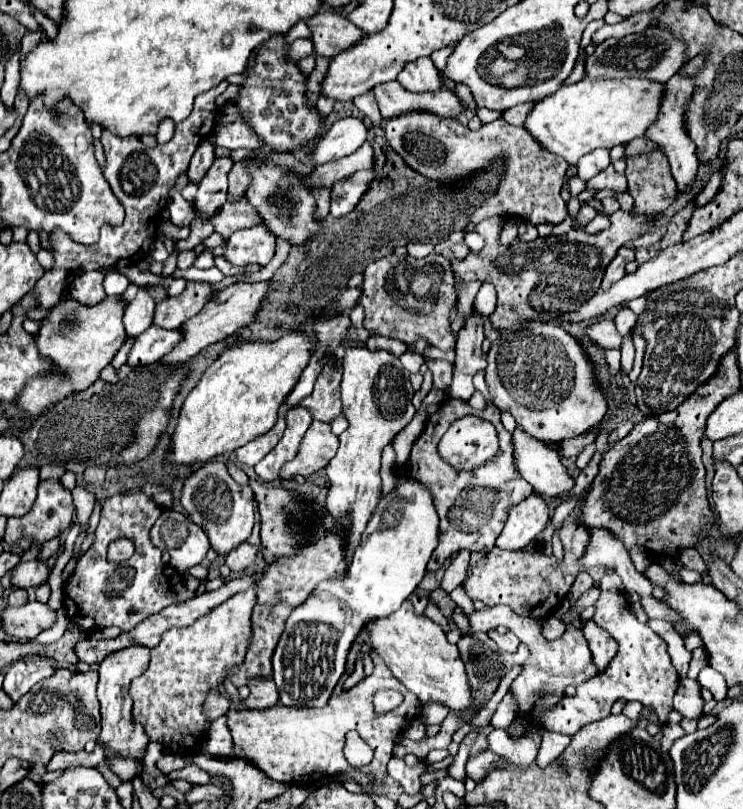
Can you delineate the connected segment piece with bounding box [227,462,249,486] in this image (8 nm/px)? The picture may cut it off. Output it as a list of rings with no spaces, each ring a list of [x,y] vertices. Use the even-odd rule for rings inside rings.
[[[227,462],[227,470],[229,470],[231,478],[233,478],[237,484],[241,484],[241,486],[249,486],[249,478],[247,478],[247,474],[245,474],[239,466],[235,466],[233,462]]]

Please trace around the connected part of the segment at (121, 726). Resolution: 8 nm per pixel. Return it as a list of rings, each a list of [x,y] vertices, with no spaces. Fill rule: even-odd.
[[[133,644],[129,648],[123,648],[119,652],[107,654],[107,658],[99,666],[99,686],[97,686],[97,698],[101,702],[101,734],[99,742],[105,748],[105,758],[117,758],[119,754],[125,758],[141,758],[147,748],[147,736],[143,734],[141,726],[135,726],[131,722],[131,698],[127,694],[127,686],[133,678],[141,676],[149,666],[151,650],[147,646]]]

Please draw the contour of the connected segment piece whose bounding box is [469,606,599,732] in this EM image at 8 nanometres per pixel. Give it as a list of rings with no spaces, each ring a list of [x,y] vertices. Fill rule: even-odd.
[[[507,606],[477,610],[469,616],[469,620],[471,620],[471,628],[477,632],[487,632],[489,628],[505,626],[509,632],[513,632],[521,642],[525,642],[529,646],[531,654],[525,660],[521,674],[513,680],[513,684],[509,688],[515,698],[515,704],[517,704],[515,720],[519,722],[519,718],[521,718],[525,732],[531,732],[535,728],[543,728],[541,714],[561,702],[561,698],[565,696],[565,687],[582,684],[599,673],[592,662],[592,655],[587,648],[587,640],[585,640],[583,632],[579,628],[575,628],[573,624],[567,624],[567,630],[561,638],[547,642],[541,636],[539,622],[535,618],[519,618],[519,614],[515,614]]]

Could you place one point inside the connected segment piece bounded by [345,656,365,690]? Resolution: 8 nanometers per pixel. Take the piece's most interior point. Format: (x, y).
(357, 675)

